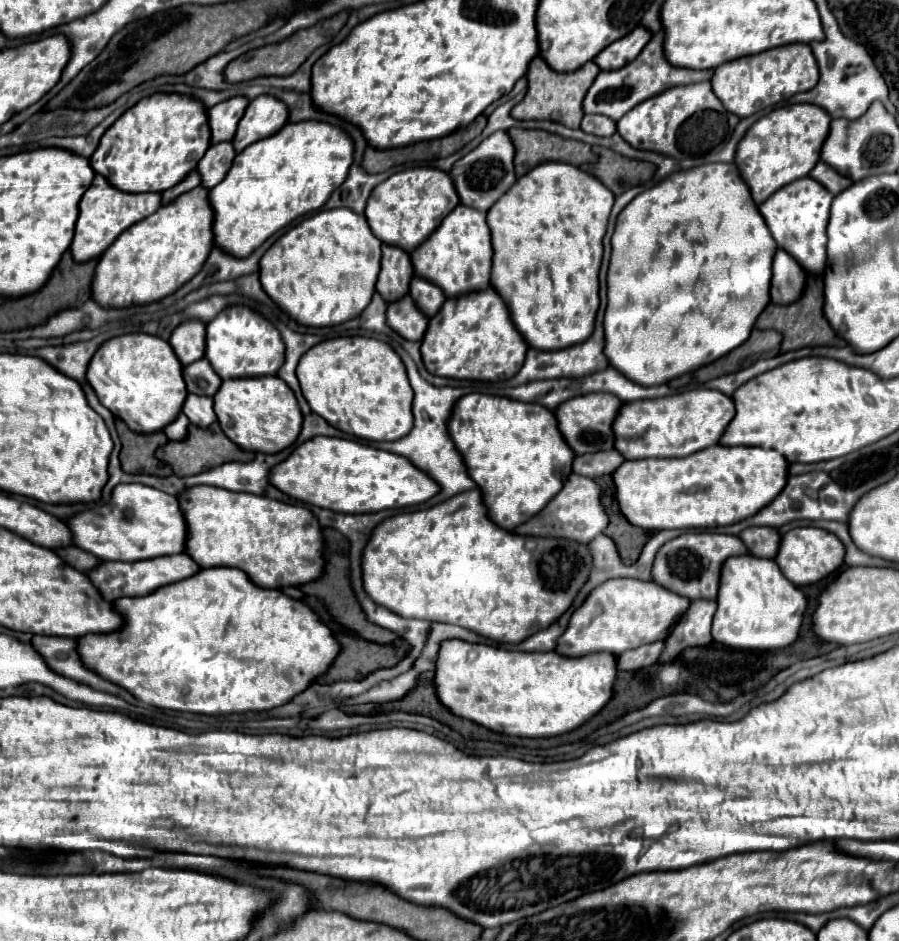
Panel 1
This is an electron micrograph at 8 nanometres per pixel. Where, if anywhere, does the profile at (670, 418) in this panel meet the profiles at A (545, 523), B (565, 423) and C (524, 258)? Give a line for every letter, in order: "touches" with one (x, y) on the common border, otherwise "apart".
A: apart
B: touches (613, 423)
C: apart

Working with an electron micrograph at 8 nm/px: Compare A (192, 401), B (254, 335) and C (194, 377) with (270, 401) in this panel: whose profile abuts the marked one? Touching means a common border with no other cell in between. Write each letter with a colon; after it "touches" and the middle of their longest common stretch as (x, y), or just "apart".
A: touches (213, 409)
B: touches (250, 377)
C: touches (218, 388)

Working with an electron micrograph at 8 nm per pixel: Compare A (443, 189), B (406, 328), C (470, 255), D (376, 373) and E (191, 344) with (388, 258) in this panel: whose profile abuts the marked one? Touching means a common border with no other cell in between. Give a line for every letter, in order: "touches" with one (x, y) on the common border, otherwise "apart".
A: touches (397, 246)
B: touches (399, 299)
C: touches (412, 264)
D: apart
E: apart

